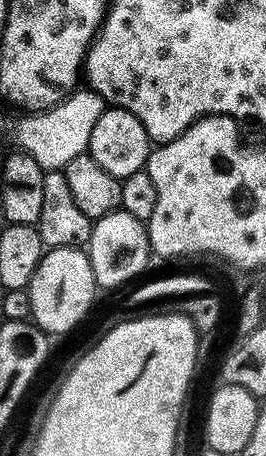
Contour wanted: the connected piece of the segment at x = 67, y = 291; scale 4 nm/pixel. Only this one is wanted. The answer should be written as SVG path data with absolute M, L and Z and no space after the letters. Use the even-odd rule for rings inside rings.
M82 248L46 249L26 291L33 323L52 337L63 336L86 318L95 300L97 285L91 259Z

